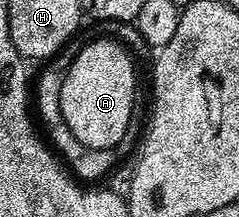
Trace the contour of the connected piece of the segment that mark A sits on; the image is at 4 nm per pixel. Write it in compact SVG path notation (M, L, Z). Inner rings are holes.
M103 37L81 46L67 74L64 77L62 74L57 92L63 122L81 143L85 143L85 147L119 147L135 113L135 65L117 42Z

